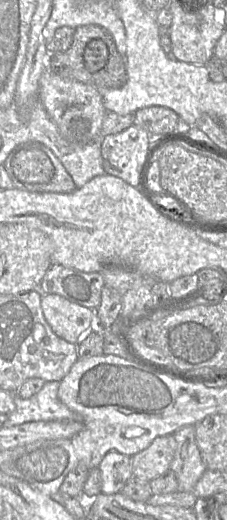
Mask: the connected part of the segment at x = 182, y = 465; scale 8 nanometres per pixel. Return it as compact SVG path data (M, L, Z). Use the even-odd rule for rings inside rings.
M183 426L172 434L176 448L170 470L177 478L178 491L182 492L193 492L207 469L196 443L195 426Z

